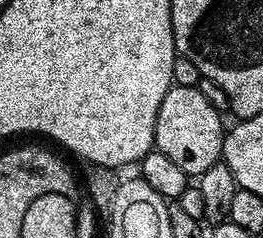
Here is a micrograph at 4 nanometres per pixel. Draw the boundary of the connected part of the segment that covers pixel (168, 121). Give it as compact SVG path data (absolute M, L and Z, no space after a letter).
M174 86L167 90L163 102L159 106L159 114L155 118L155 148L169 156L175 166L179 166L189 178L203 174L203 170L211 170L222 159L221 144L225 140L225 132L221 128L222 113L217 112L207 98L195 88Z

